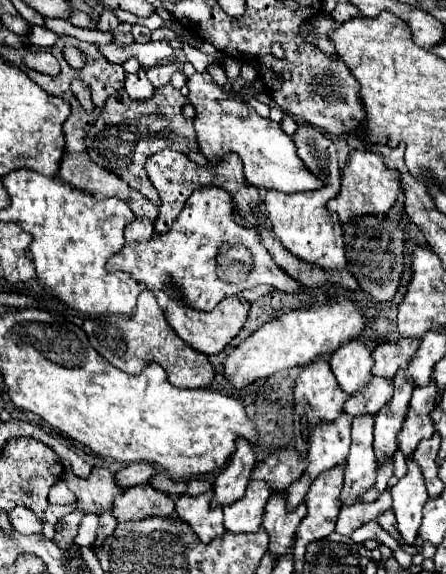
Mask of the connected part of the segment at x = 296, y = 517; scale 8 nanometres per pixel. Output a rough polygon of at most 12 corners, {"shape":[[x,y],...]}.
{"shape":[[274,491],[262,527],[270,535],[268,551],[284,555],[306,503],[286,509],[286,495]]}

